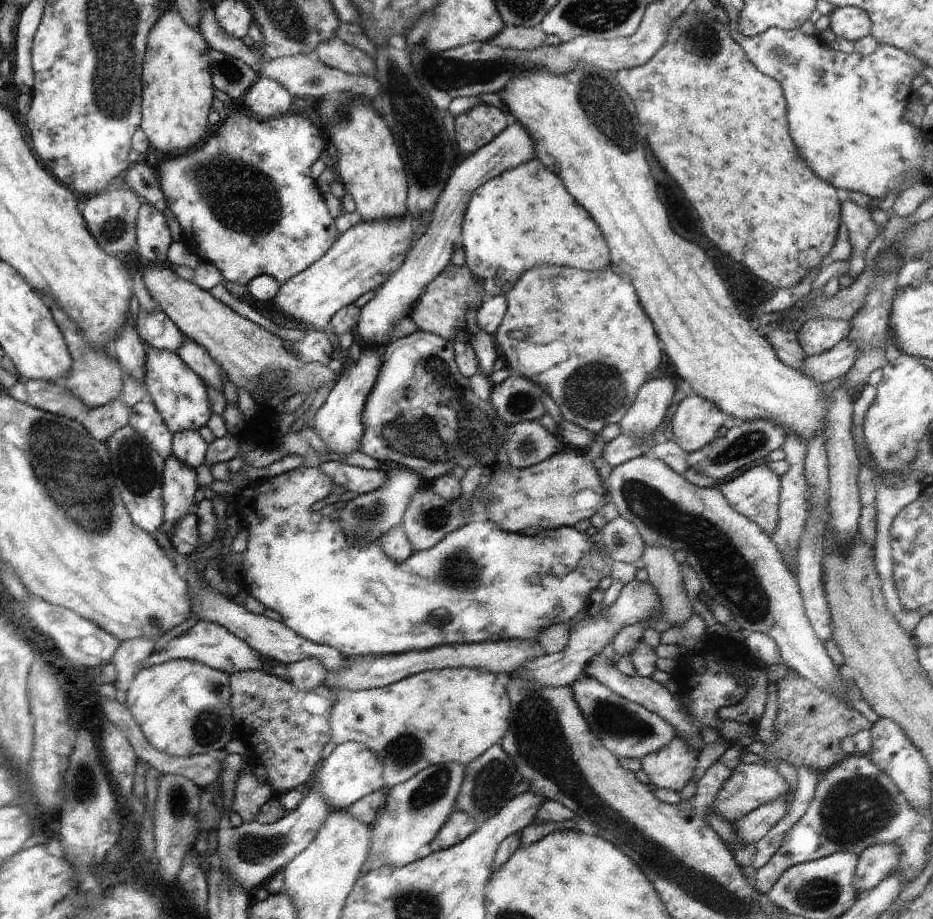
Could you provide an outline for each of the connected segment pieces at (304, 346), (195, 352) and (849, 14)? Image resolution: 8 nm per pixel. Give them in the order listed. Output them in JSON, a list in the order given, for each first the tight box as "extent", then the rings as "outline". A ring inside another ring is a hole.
[{"extent":[292,327,334,366],"outline":[[[310,327],[304,328],[304,331],[306,332],[304,338],[292,344],[292,351],[296,352],[296,357],[303,363],[328,366],[333,359],[334,349],[326,334]]]},{"extent":[176,339,225,392],"outline":[[[186,339],[176,354],[203,381],[210,392],[223,390],[225,377],[219,365],[199,343]]]},{"extent":[830,7,873,42],"outline":[[[836,7],[831,12],[830,18],[830,30],[832,30],[838,38],[842,36],[842,38],[854,42],[872,33],[871,29],[873,26],[871,25],[868,13],[858,7]]]}]

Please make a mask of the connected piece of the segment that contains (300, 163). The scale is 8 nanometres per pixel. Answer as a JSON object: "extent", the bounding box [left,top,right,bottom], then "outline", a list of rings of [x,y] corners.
{"extent":[156,104,340,286],"outline":[[[237,104],[228,109],[223,116],[222,122],[218,132],[209,140],[206,140],[206,144],[202,148],[196,148],[196,150],[192,150],[192,152],[188,152],[184,156],[178,156],[178,158],[170,158],[170,160],[166,160],[164,164],[156,168],[162,193],[168,201],[169,210],[180,224],[182,230],[180,241],[182,244],[190,253],[212,264],[222,274],[223,279],[242,286],[248,286],[254,278],[268,274],[282,284],[286,279],[296,275],[299,270],[309,268],[314,262],[317,262],[322,255],[330,250],[340,236],[335,226],[335,219],[330,216],[325,204],[324,194],[311,174],[311,166],[322,157],[326,135],[324,131],[320,131],[318,126],[302,116],[293,115],[283,116],[280,119],[258,120]]]}

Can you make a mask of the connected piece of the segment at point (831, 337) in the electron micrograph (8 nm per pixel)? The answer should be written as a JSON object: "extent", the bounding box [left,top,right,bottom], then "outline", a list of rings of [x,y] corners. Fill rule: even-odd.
{"extent":[798,318,851,358],"outline":[[[838,318],[811,319],[798,332],[798,344],[808,358],[829,352],[840,340],[848,339],[851,322]]]}

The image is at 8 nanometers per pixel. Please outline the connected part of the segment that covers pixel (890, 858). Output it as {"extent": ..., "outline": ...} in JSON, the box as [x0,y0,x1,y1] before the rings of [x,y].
{"extent":[854,844,900,894],"outline":[[[874,844],[858,855],[854,890],[859,894],[870,892],[878,883],[896,869],[900,851],[895,844]]]}

